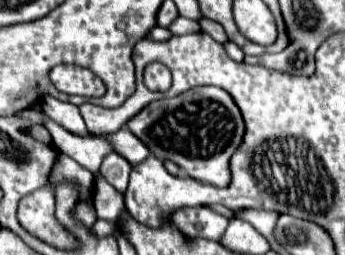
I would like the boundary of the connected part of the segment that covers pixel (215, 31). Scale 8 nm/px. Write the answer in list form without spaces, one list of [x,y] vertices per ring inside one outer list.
[[[201,17],[201,19],[199,19],[199,25],[201,25],[201,31],[209,33],[217,43],[225,43],[225,41],[227,41],[227,35],[225,35],[223,27],[219,27],[219,23],[215,23],[215,21],[211,21],[211,19]]]

